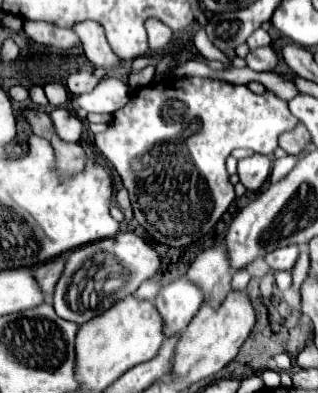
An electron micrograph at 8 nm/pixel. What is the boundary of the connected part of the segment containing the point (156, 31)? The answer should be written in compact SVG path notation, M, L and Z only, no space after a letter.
M147 19L145 29L149 35L149 49L151 51L163 51L167 43L171 43L171 29L163 25L157 19Z

